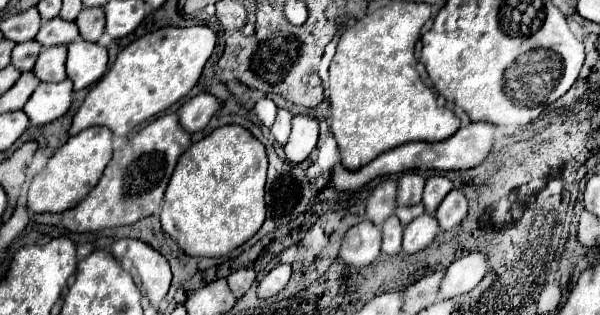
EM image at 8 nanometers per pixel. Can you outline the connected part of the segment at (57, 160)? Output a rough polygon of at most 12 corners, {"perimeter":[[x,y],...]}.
{"perimeter":[[82,130],[32,178],[28,208],[62,214],[98,184],[112,132]]}

